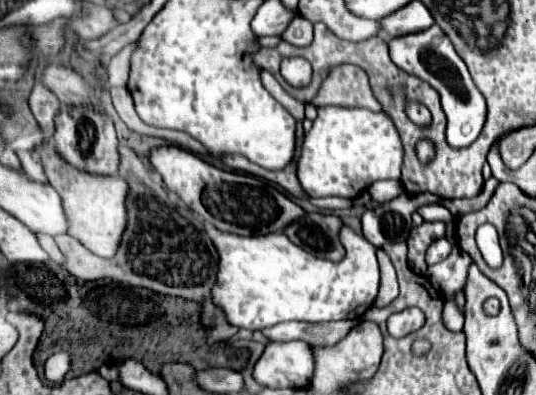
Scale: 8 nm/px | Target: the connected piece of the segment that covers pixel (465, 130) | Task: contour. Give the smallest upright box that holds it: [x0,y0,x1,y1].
[388,25,486,147]

